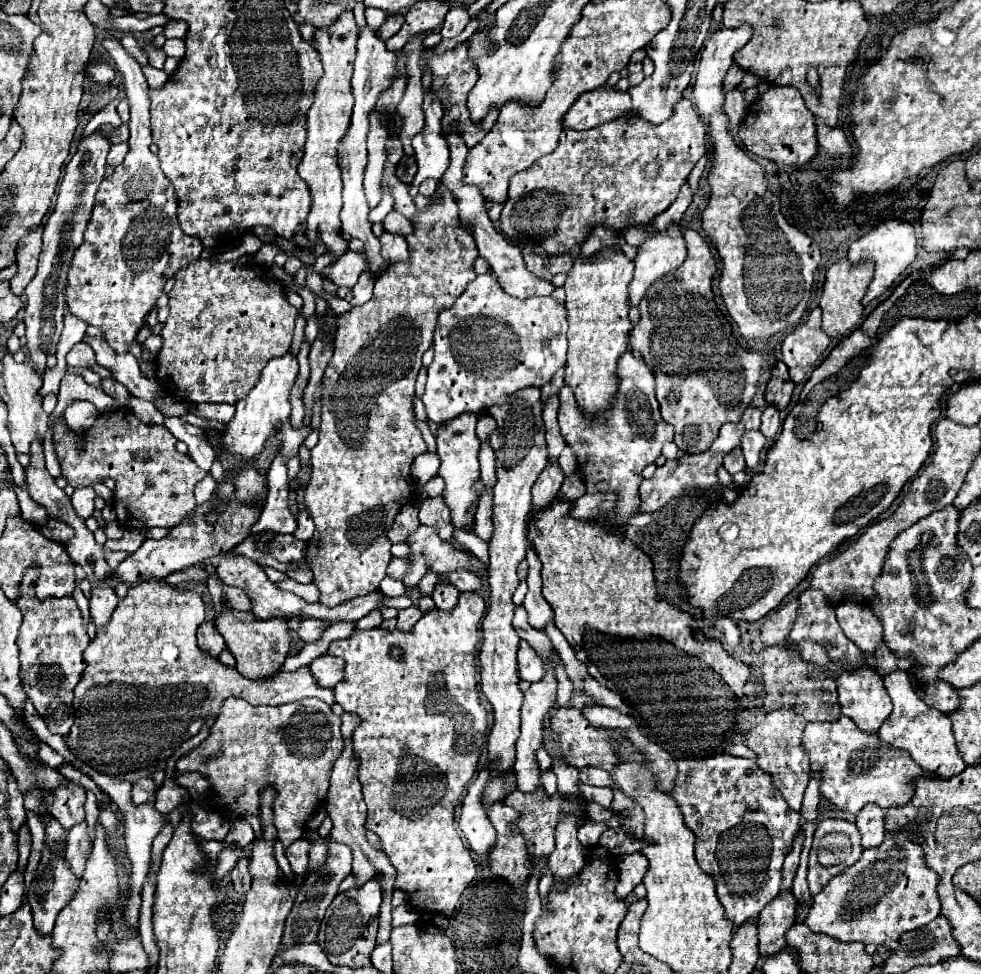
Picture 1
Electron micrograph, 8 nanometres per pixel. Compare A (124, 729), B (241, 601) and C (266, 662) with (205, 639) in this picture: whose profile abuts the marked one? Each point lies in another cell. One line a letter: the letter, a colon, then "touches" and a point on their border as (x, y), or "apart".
A: touches (197, 642)
B: apart
C: touches (220, 634)

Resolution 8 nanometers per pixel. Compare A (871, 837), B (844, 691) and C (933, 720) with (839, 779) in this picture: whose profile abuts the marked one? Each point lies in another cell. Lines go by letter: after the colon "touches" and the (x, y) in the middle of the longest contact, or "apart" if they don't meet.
A: touches (869, 804)
B: touches (856, 725)
C: touches (906, 752)

